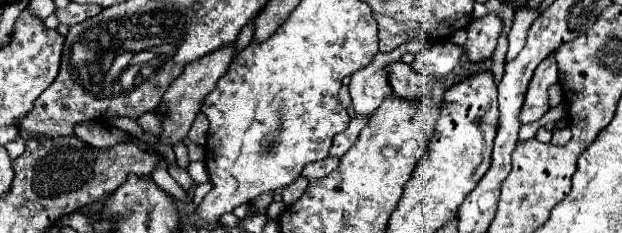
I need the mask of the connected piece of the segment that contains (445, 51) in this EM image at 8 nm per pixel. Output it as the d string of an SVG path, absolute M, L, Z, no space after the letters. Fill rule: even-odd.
M436 43L434 47L430 47L428 51L418 53L416 61L412 63L412 69L428 79L434 77L446 77L460 61L460 57L464 55L460 45L454 43Z

